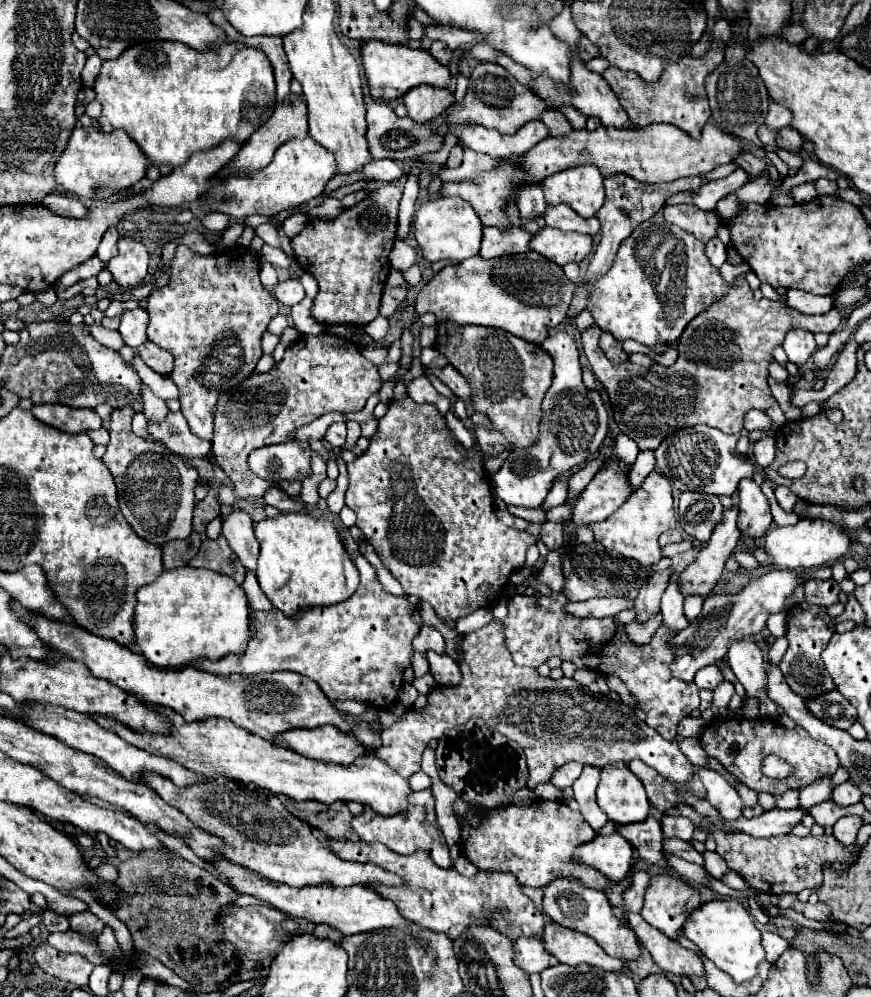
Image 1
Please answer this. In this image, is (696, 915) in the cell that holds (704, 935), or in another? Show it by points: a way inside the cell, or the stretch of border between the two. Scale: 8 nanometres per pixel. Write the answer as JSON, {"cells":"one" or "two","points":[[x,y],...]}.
{"cells":"one","points":[[702,925]]}

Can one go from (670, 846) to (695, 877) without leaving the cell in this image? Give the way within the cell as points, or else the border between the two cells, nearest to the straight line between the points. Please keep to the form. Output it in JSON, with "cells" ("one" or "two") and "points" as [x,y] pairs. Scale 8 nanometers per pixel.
{"cells":"two","points":[[665,851],[669,854],[676,855],[676,857],[685,859],[690,863],[695,863],[696,865],[704,866]]}

